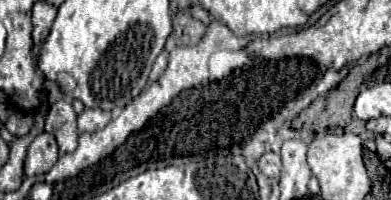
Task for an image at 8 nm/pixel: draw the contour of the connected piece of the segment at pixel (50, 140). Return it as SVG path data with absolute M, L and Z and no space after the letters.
M42 132L28 146L24 172L26 172L26 176L46 174L56 164L56 160L58 160L56 138L52 134L48 134L48 132Z

